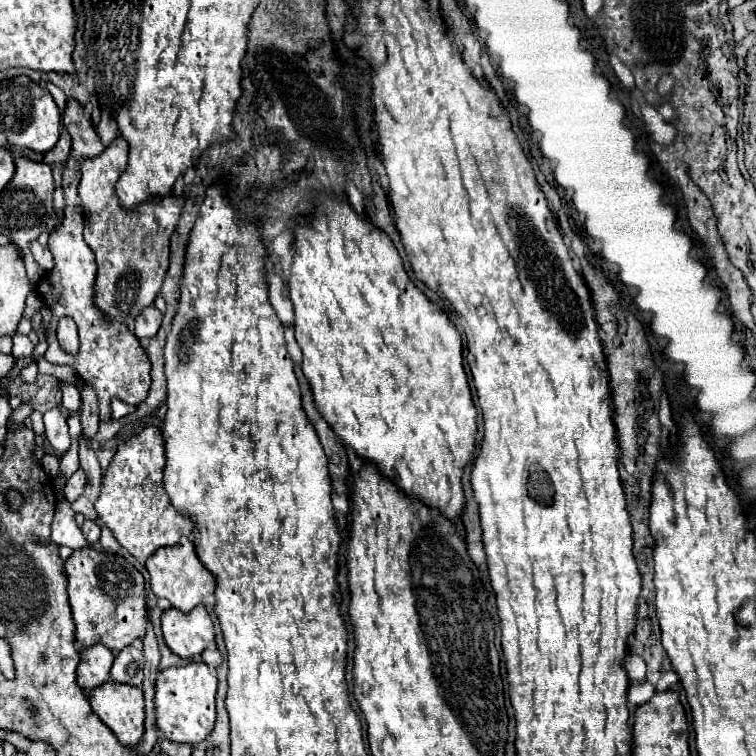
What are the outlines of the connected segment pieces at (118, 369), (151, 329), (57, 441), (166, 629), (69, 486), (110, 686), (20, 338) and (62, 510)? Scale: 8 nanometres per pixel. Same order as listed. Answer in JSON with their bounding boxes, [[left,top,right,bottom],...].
[[37,100,151,420],[135,306,163,338],[43,408,71,454],[161,606,215,660],[63,468,87,502],[85,680,145,746],[13,334,33,358],[51,502,89,550]]

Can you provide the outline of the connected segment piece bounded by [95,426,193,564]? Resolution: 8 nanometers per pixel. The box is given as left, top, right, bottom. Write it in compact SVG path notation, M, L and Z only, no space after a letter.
M147 426L143 432L121 444L103 476L101 496L95 504L99 518L113 532L117 542L127 548L141 564L145 564L157 548L173 546L181 536L189 536L193 532L193 520L181 516L171 506L163 490L163 446L165 442L161 430L155 426Z

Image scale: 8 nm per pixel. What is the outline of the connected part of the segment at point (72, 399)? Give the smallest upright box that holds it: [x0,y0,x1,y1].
[61,382,81,412]

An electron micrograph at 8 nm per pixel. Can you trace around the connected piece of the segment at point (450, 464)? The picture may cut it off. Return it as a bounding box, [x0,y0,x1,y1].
[289,196,477,522]

